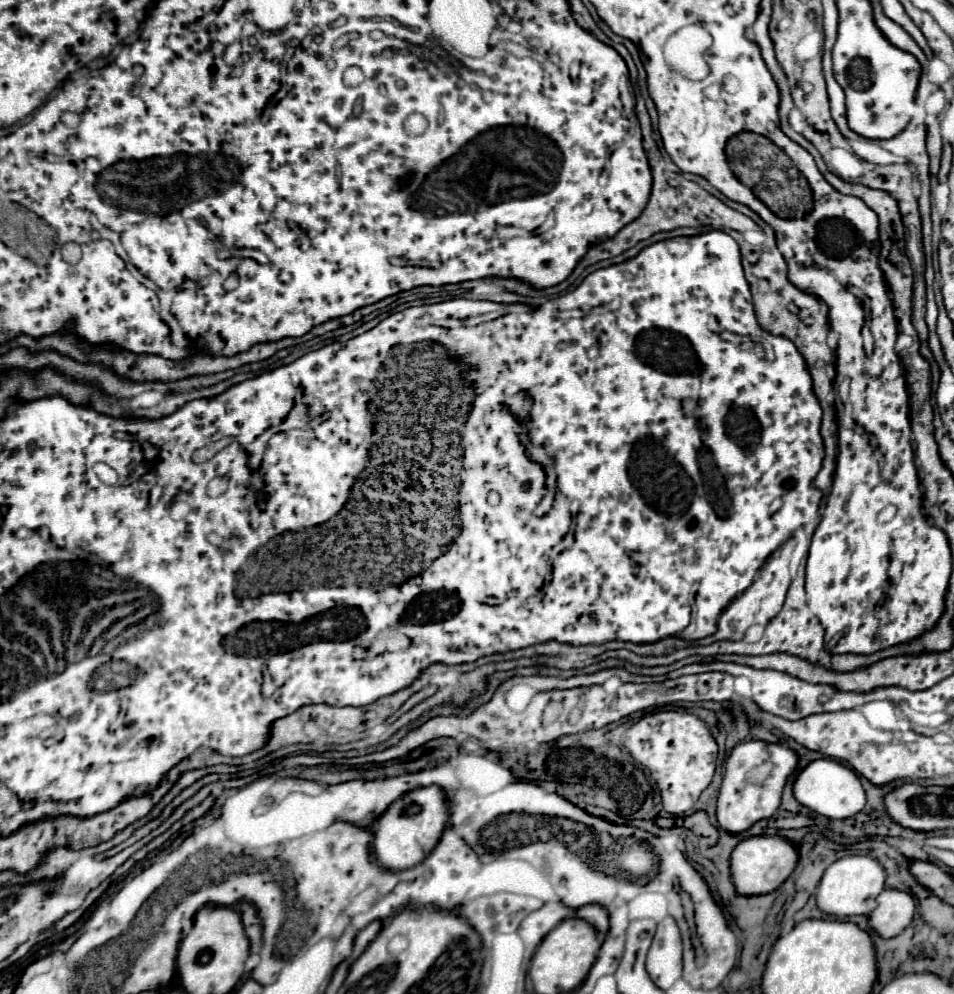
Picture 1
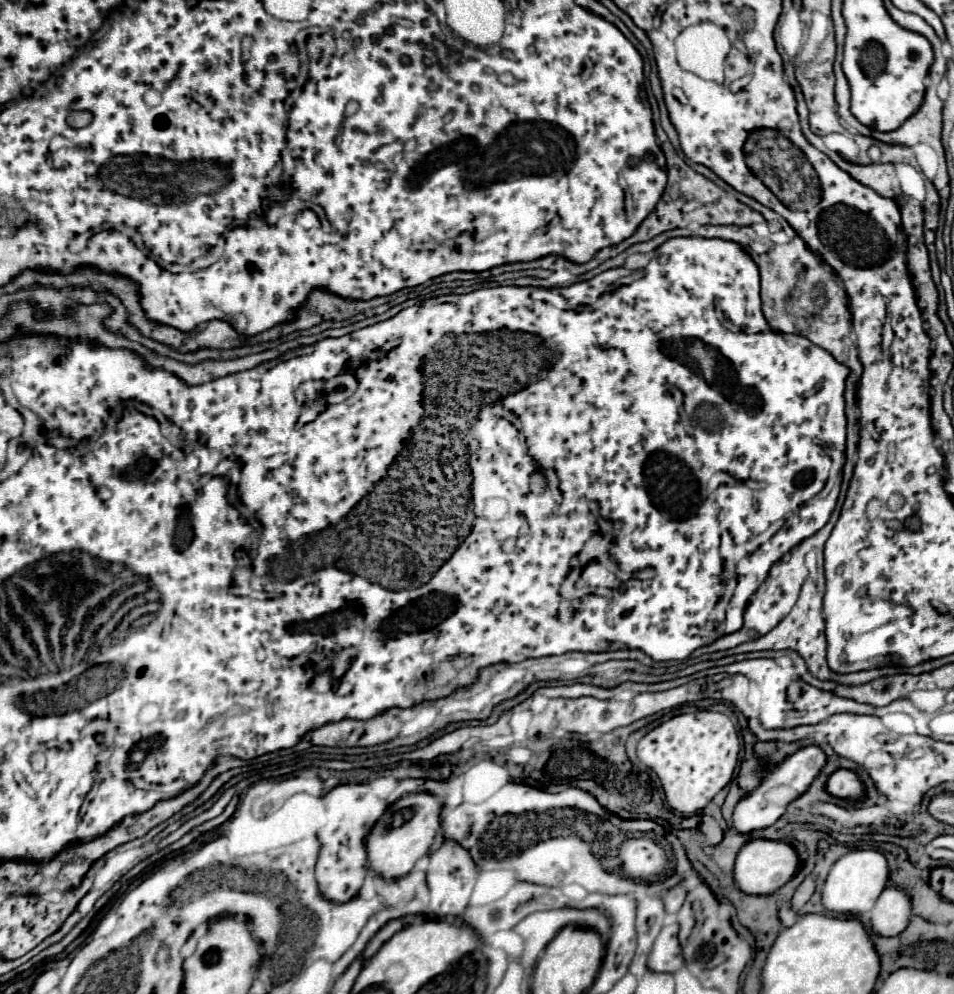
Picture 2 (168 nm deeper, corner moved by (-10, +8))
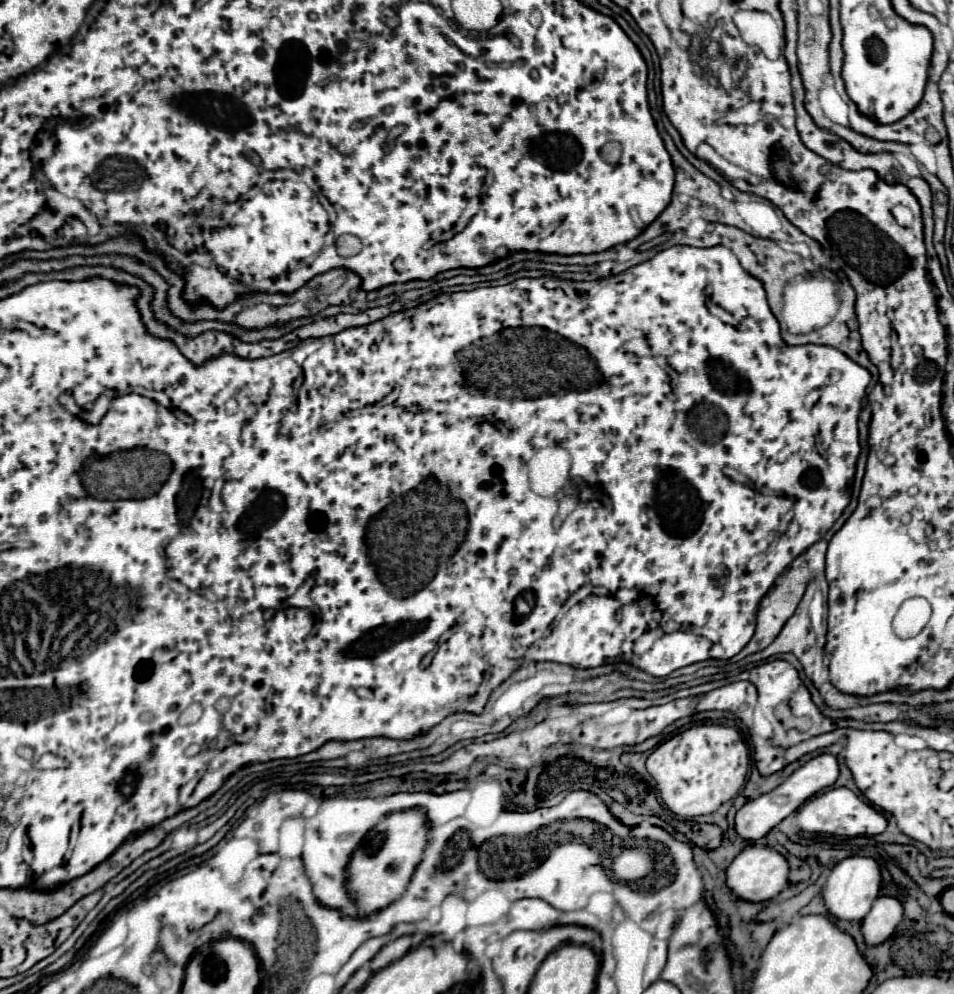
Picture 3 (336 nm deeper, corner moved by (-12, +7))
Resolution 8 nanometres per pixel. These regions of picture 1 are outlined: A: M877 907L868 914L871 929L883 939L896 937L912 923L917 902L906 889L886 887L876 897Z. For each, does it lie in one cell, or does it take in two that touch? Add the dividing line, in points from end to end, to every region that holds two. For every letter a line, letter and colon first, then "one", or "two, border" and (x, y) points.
A: one

